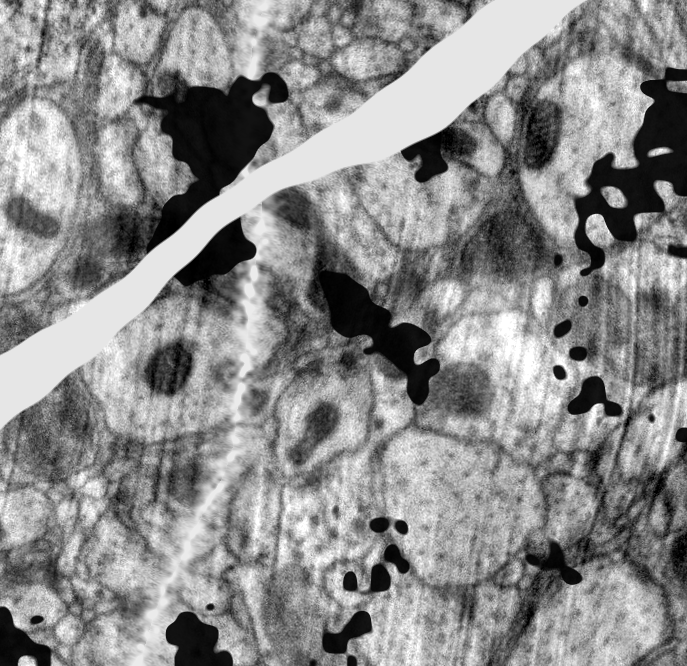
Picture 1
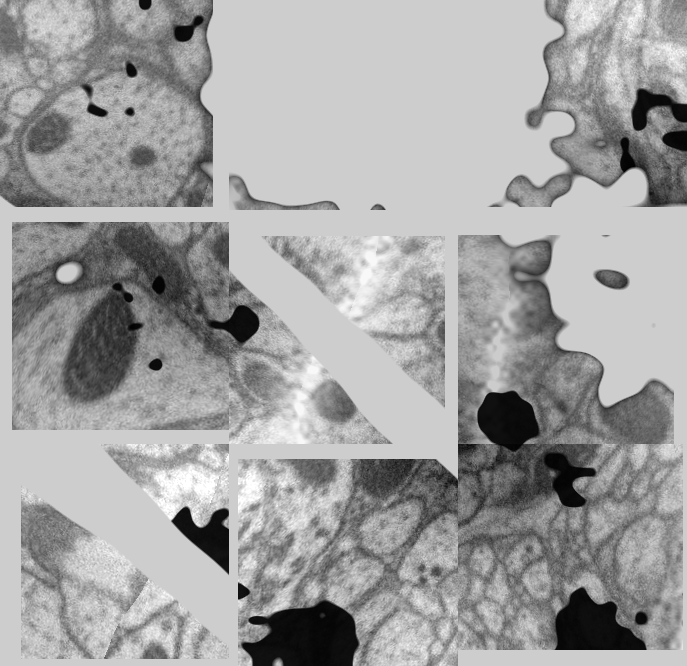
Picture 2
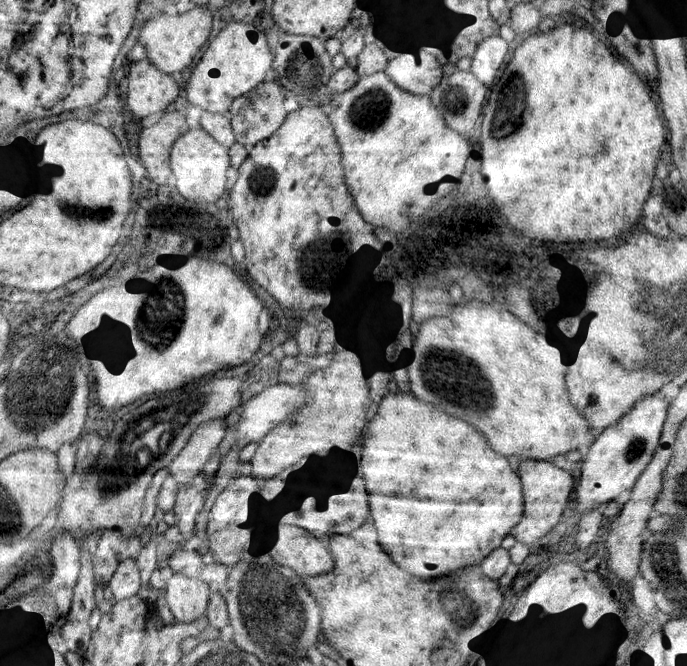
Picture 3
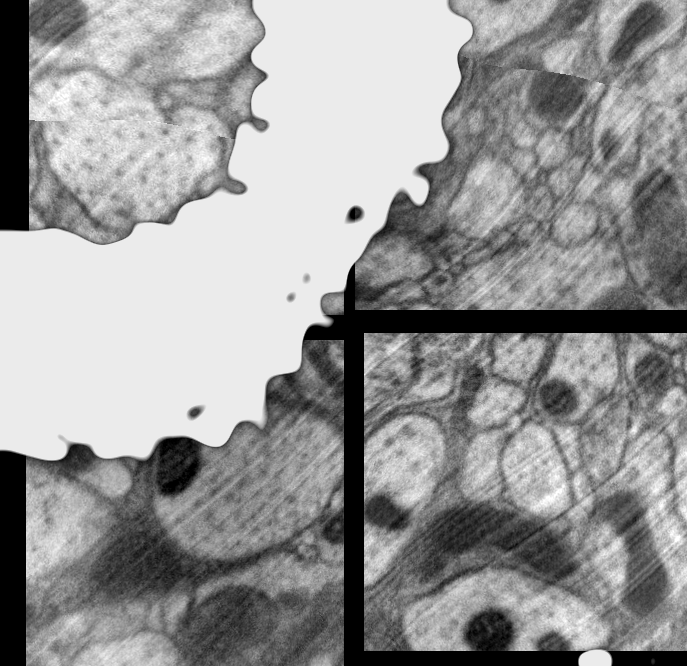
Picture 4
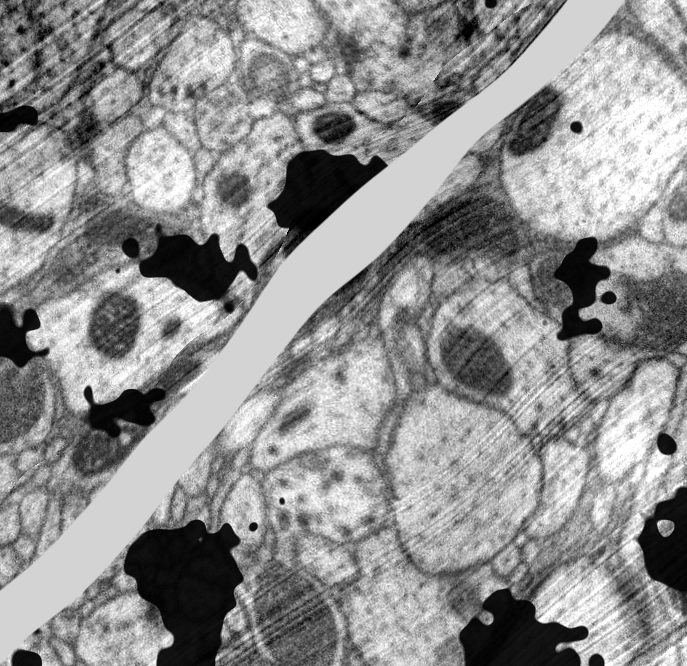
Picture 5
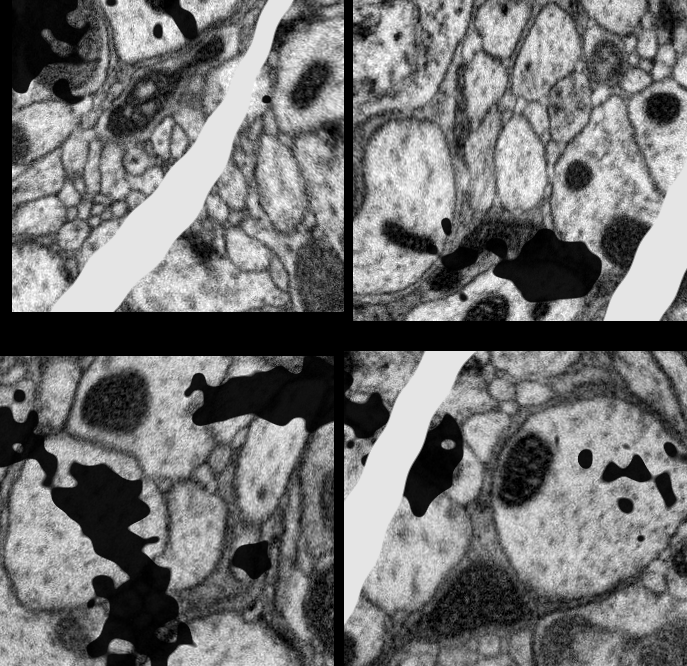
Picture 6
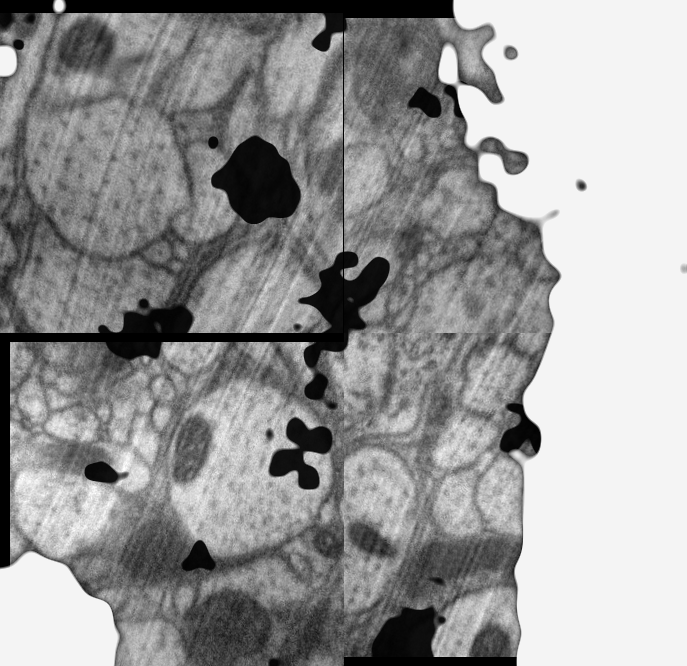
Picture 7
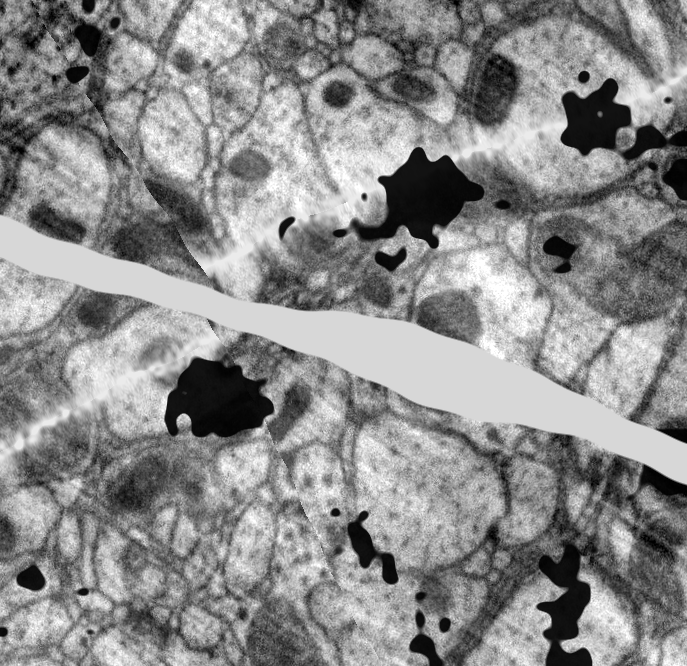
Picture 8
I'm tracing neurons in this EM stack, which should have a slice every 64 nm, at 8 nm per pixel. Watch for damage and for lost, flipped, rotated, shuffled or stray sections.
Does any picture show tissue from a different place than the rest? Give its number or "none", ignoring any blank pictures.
none

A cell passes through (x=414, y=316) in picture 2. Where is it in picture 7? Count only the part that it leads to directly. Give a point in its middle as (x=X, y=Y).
(x=79, y=424)

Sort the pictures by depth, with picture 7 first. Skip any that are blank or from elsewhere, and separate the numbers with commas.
7, 4, 1, 8, 6, 5, 3, 2

